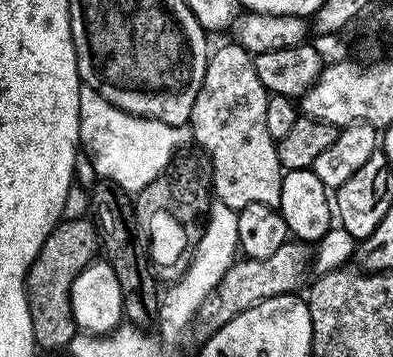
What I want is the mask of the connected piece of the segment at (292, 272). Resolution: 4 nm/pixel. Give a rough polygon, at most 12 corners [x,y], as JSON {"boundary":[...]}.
{"boundary":[[287,240],[266,259],[238,259],[203,303],[196,328],[294,293],[312,249]]}

